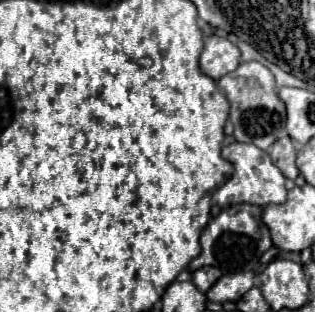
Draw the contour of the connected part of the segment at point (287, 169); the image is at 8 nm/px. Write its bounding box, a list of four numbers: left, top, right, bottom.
[271,136,299,178]

